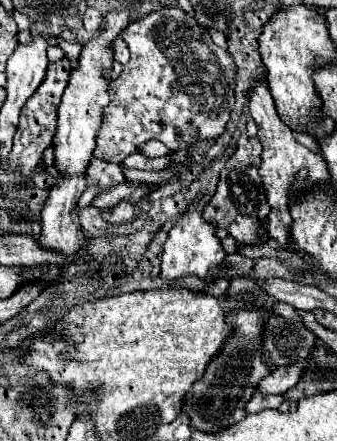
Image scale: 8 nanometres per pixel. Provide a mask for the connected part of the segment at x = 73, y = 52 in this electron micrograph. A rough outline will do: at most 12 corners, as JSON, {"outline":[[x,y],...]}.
{"outline":[[55,38],[70,61],[71,69],[78,63],[81,46]]}

